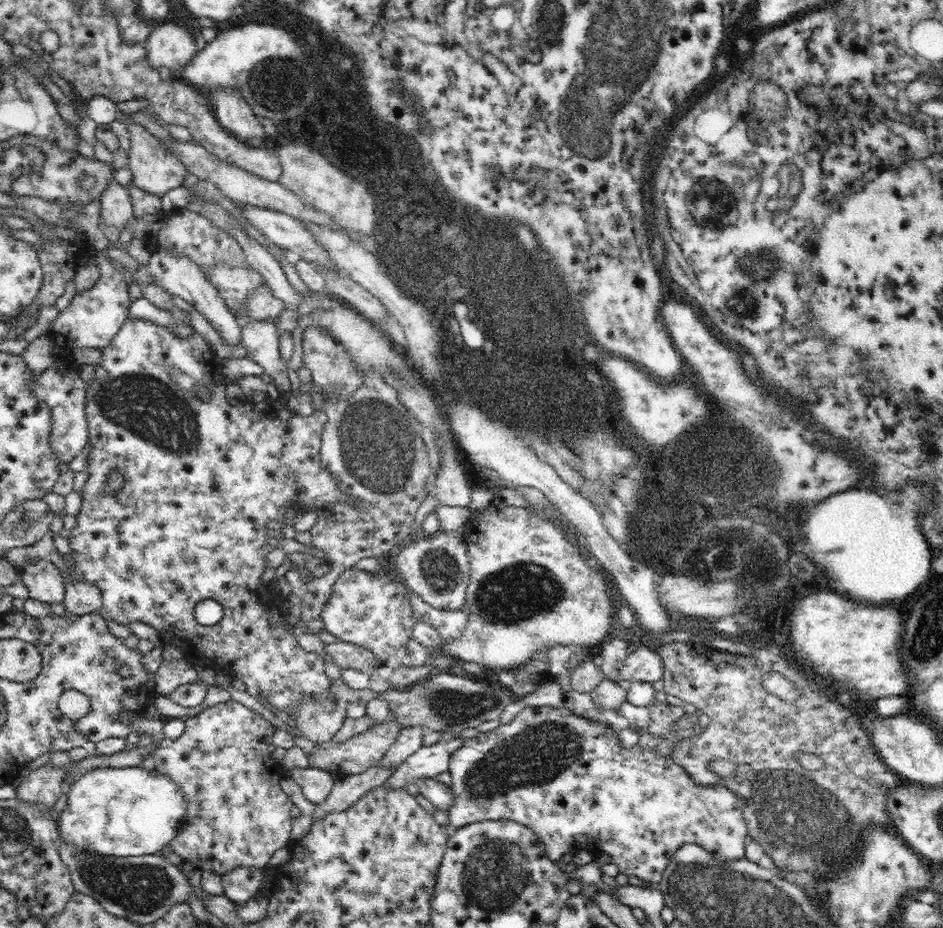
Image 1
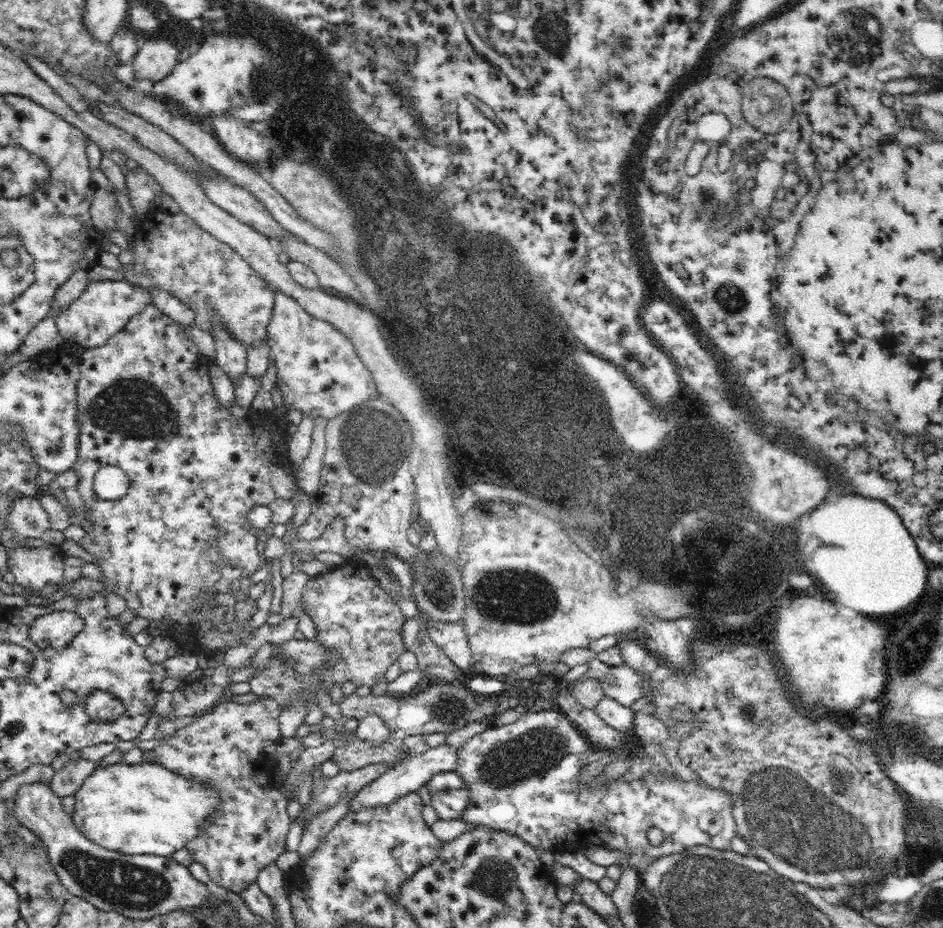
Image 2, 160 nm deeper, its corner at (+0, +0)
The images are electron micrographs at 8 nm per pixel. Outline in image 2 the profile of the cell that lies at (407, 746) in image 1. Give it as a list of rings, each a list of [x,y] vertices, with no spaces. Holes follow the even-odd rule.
[[[378,763],[365,766],[363,769],[353,770],[350,773],[340,771],[336,776],[332,778],[324,777],[321,771],[321,767],[313,770],[313,785],[311,790],[311,803],[309,809],[305,812],[305,821],[303,822],[303,828],[306,829],[306,824],[322,810],[328,810],[330,806],[336,806],[336,802],[340,802],[346,794],[352,796],[356,794],[361,788],[364,788],[369,782],[376,780],[381,774],[384,774],[392,764],[386,765],[386,763]]]

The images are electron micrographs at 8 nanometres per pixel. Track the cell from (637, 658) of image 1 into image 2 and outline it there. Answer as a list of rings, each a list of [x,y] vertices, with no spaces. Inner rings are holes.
[[[625,662],[620,666],[610,665],[606,674],[598,678],[605,694],[615,698],[622,706],[629,707],[645,696],[640,673]]]

